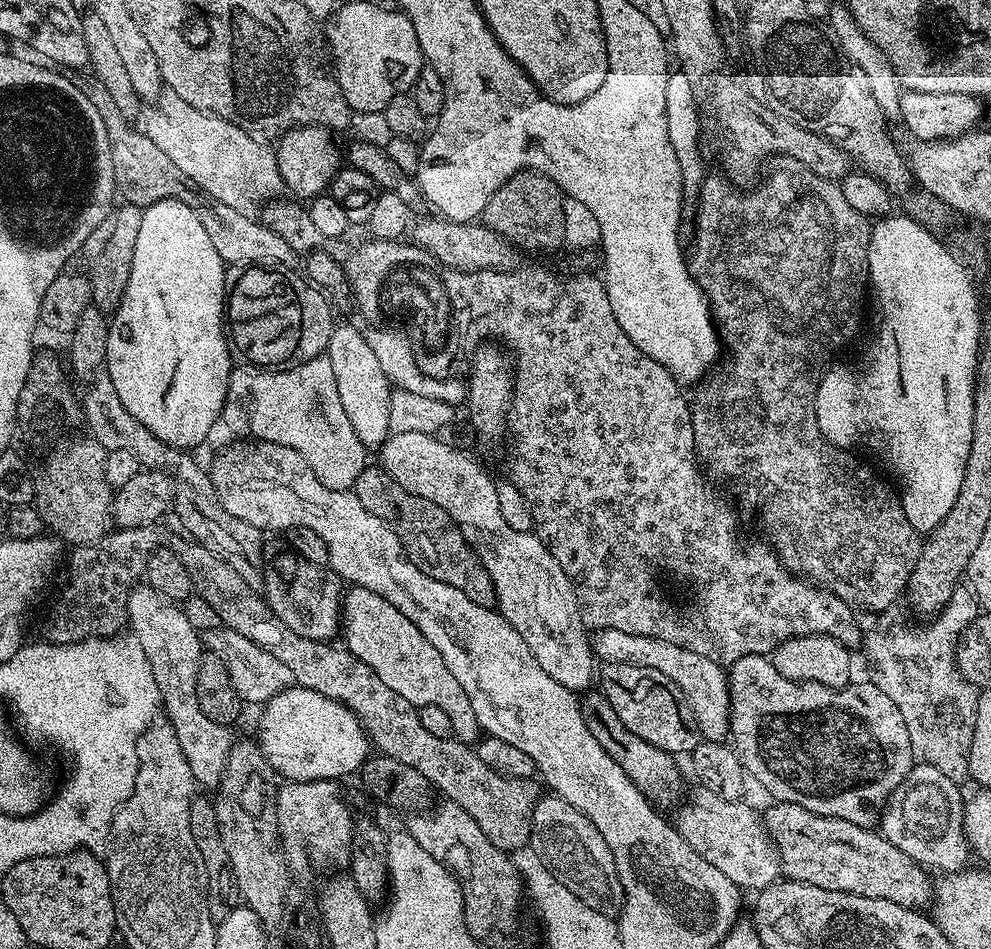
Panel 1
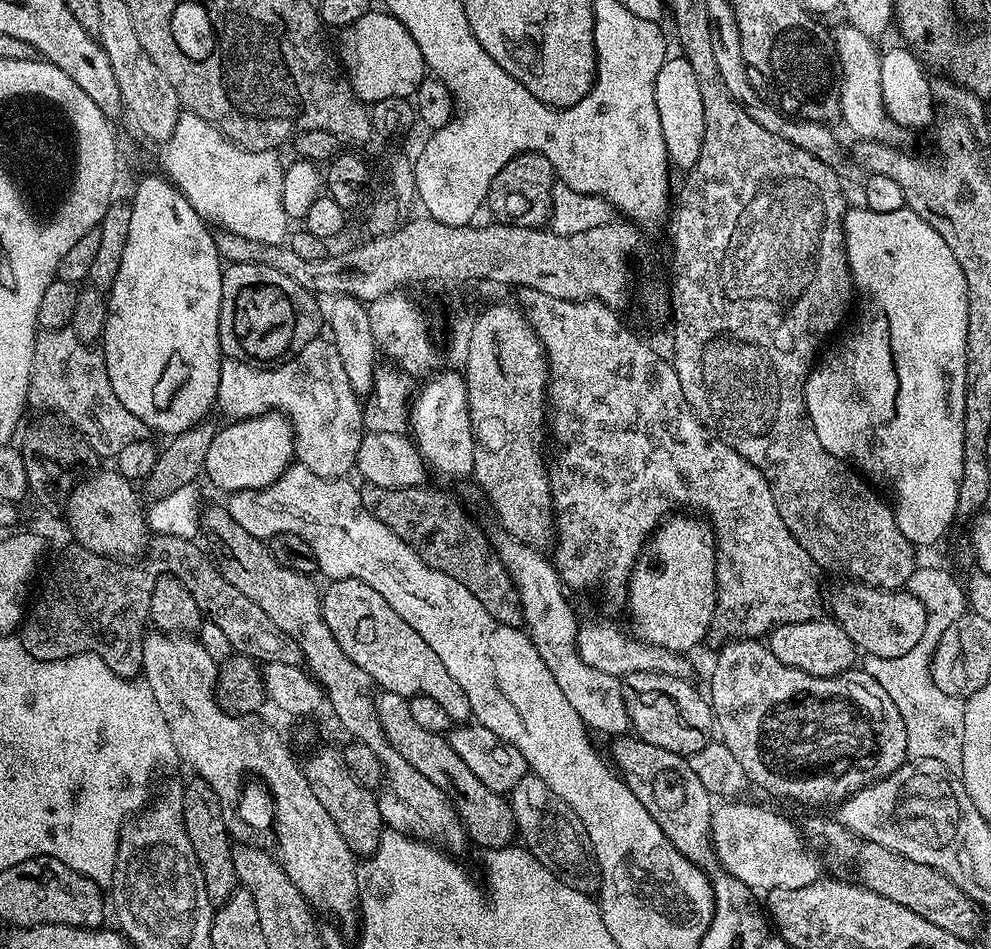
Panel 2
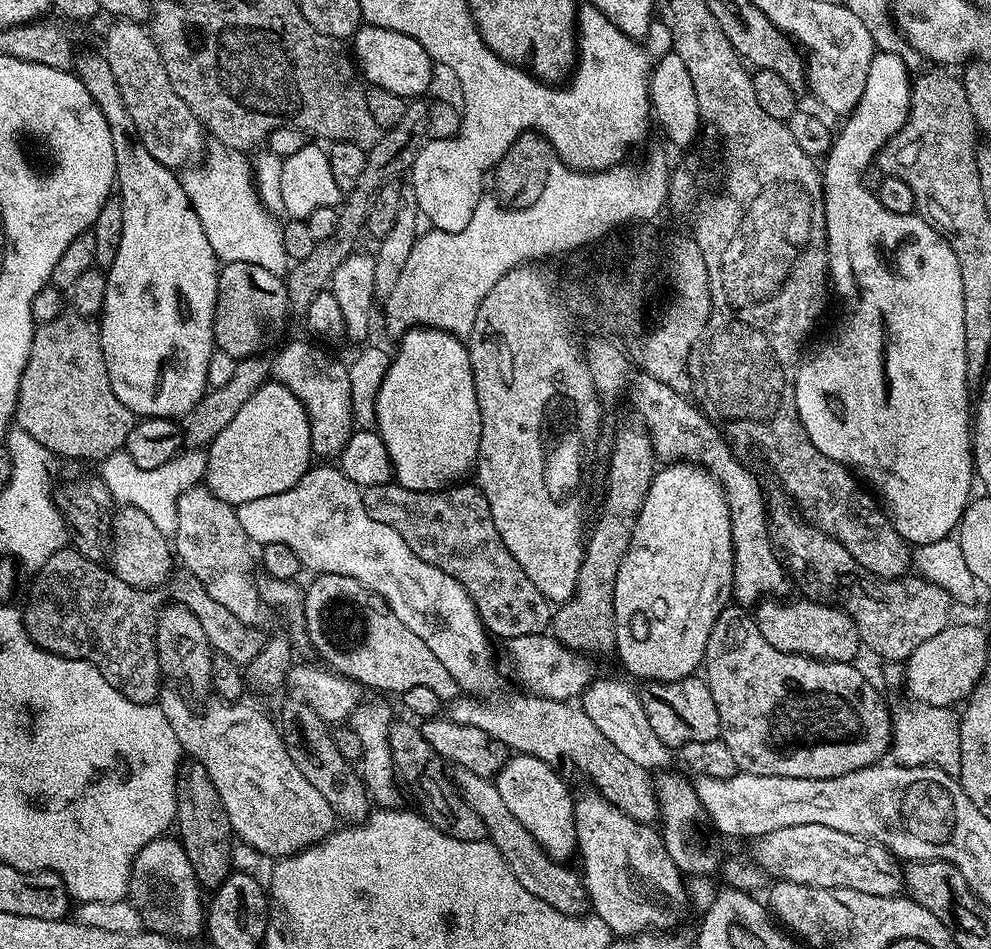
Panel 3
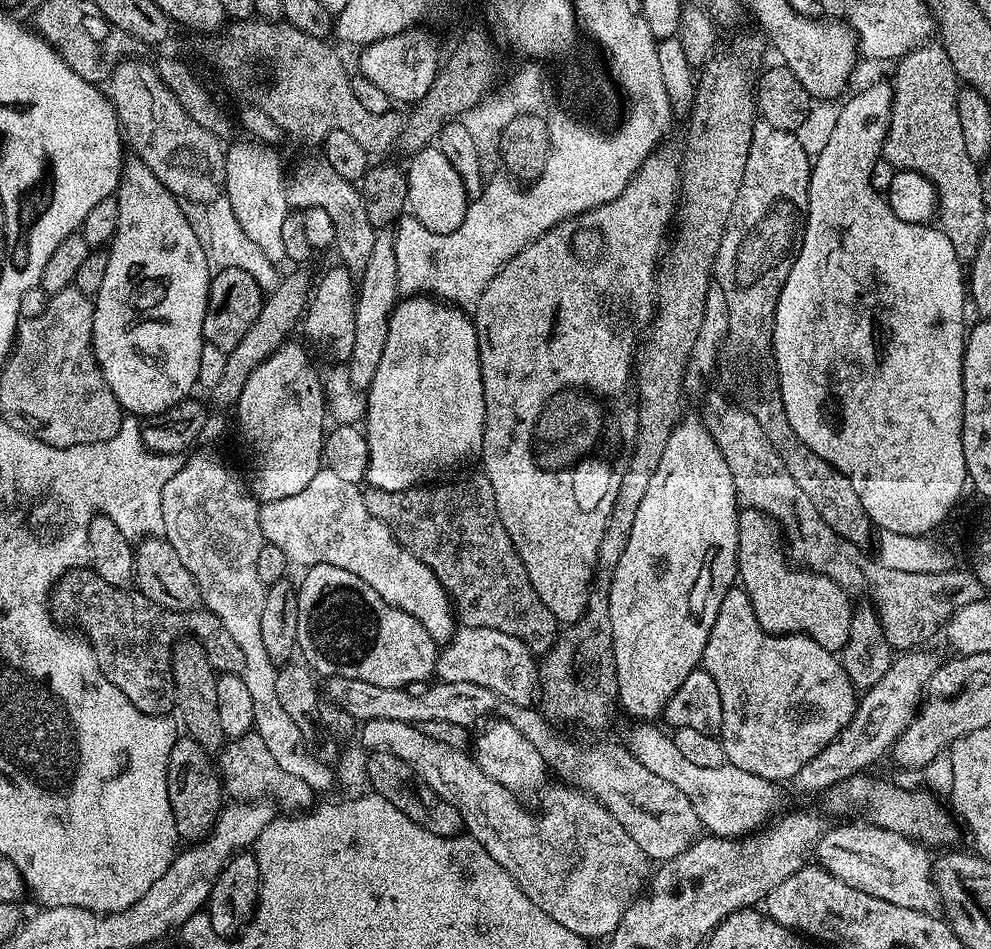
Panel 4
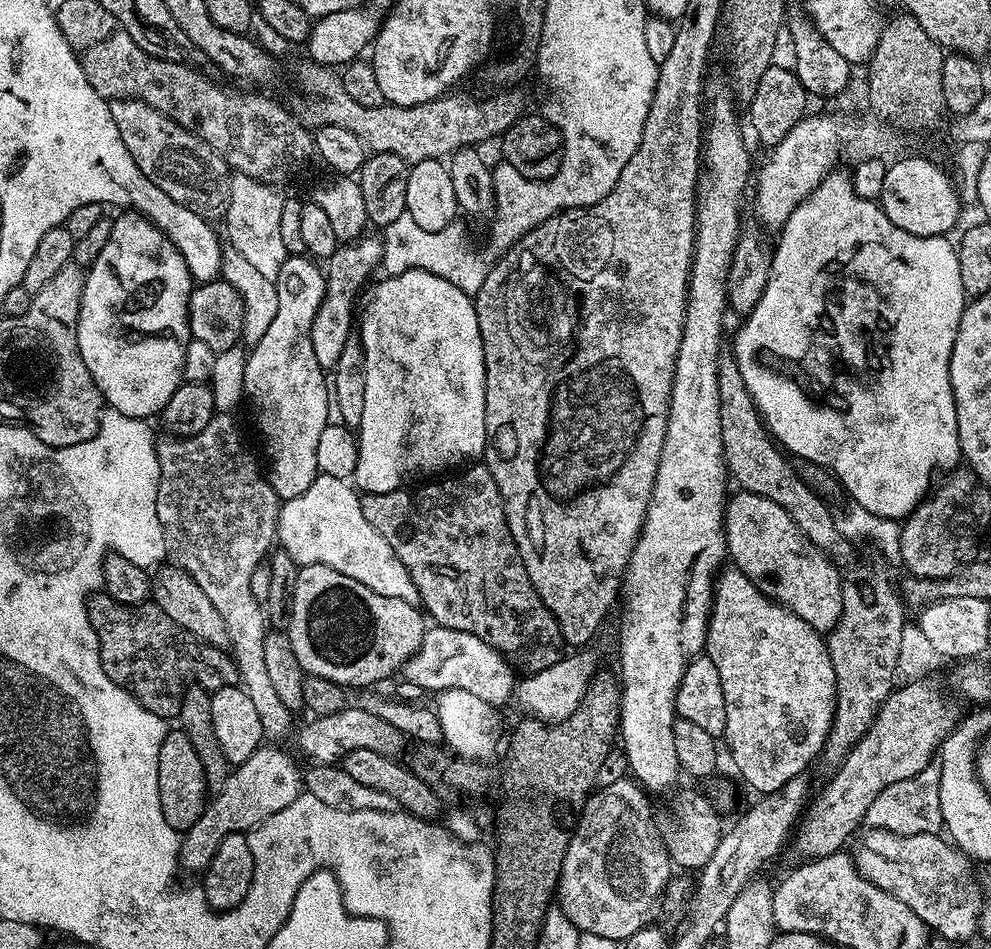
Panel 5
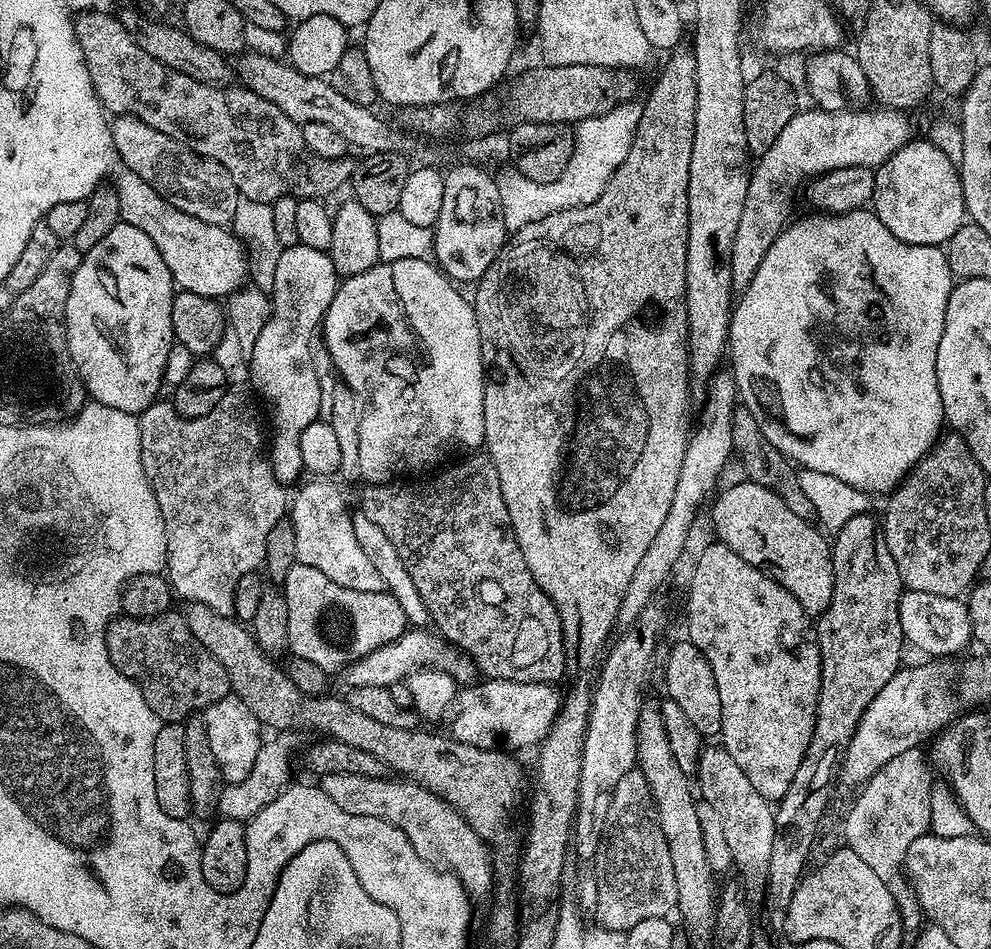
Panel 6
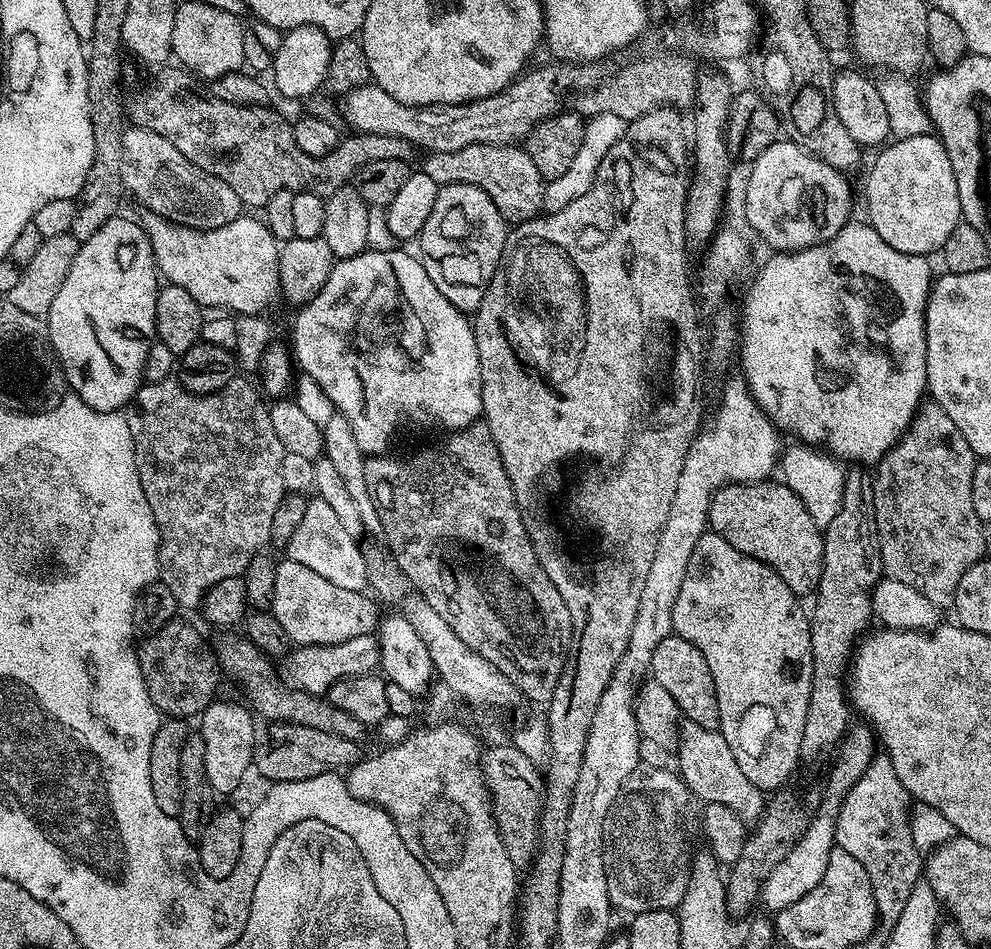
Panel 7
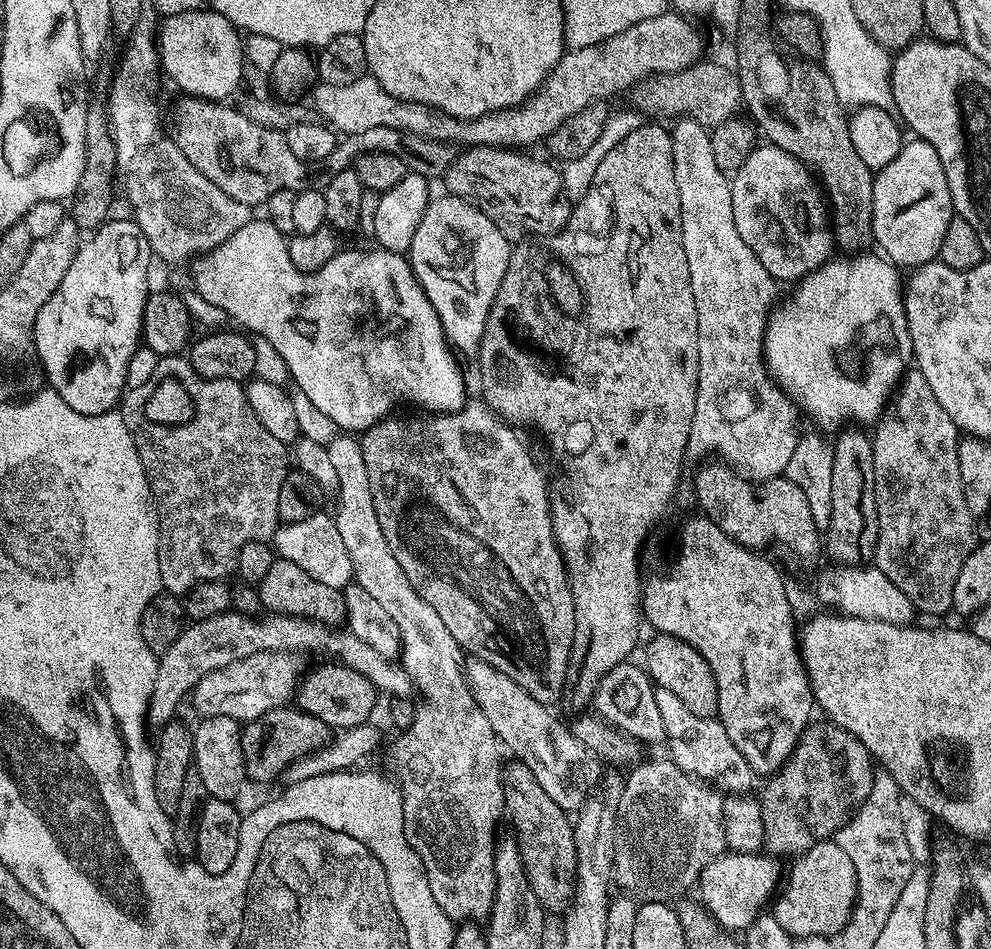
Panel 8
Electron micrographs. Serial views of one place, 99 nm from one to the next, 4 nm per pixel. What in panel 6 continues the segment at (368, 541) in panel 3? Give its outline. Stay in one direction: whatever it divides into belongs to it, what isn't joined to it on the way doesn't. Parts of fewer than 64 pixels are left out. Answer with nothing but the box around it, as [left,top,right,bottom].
[290,478,385,592]

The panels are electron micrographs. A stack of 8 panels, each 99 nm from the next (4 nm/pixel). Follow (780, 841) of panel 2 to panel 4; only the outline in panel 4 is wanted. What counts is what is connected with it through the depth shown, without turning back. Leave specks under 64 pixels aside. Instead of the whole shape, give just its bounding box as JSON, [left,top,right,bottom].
[816,822,940,913]

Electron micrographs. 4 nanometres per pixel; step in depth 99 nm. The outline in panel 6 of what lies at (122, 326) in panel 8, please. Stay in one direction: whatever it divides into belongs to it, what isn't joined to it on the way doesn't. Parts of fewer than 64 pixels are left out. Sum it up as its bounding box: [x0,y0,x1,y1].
[64,224,176,414]

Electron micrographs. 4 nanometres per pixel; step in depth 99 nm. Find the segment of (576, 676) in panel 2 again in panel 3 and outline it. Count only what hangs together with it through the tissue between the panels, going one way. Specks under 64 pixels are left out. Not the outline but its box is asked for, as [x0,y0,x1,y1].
[579,679,674,770]

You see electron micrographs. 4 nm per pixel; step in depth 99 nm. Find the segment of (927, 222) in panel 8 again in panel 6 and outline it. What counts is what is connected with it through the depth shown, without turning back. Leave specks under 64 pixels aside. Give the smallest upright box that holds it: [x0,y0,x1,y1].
[870,138,966,246]

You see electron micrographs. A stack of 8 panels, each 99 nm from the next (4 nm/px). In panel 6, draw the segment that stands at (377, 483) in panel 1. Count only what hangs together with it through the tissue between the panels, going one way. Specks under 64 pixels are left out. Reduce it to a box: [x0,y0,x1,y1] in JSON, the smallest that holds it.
[359,454,566,684]

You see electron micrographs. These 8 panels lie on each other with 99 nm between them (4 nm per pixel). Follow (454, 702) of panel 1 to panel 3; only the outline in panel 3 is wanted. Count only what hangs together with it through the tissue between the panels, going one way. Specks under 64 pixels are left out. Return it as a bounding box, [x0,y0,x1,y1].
[304,572,461,702]

